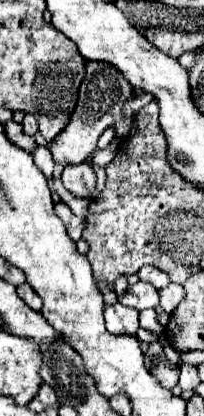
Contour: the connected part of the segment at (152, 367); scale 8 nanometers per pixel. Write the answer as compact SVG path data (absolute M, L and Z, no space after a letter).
M152 343L152 345L148 347L148 351L144 353L144 361L146 361L148 371L160 381L160 385L162 385L164 389L176 387L180 369L178 369L178 367L172 367L172 365L168 363L168 359L164 357L164 351L162 351L162 345L160 345L160 343Z

